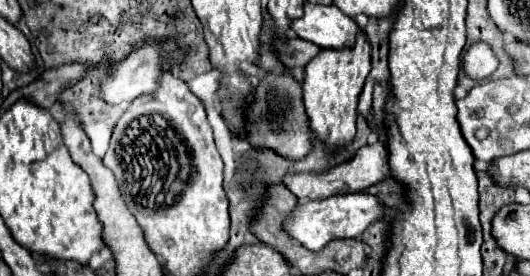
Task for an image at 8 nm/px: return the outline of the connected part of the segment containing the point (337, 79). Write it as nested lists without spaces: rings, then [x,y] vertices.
[[[364,34],[356,38],[356,46],[352,50],[322,50],[306,66],[302,96],[310,120],[310,130],[326,144],[326,148],[332,154],[352,144],[356,136],[356,116],[358,116],[356,106],[368,72],[370,72],[370,44]]]

